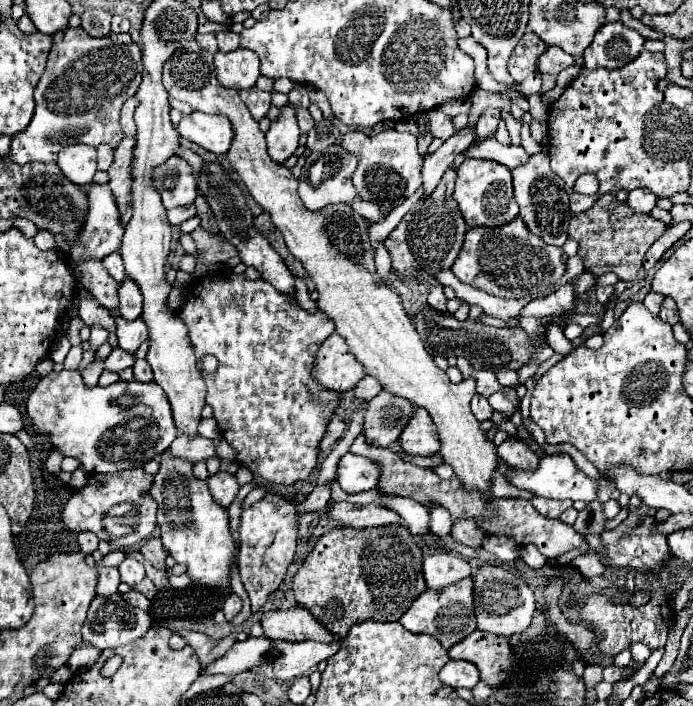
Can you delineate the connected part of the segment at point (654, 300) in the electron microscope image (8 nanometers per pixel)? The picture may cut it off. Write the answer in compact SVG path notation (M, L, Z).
M649 292L643 300L645 308L651 312L651 314L659 314L659 308L661 308L661 302L663 302L663 296L657 294L657 292Z

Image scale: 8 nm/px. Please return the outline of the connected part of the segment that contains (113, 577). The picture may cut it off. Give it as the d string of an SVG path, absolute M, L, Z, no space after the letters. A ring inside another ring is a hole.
M101 568L99 570L99 584L97 584L97 594L99 596L111 596L117 592L119 586L119 570L117 568Z

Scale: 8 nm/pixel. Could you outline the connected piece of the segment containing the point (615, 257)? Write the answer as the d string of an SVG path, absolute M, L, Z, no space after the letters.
M603 194L589 210L579 212L569 222L569 238L579 242L579 258L585 270L593 276L613 272L625 282L639 276L643 256L647 248L665 232L665 224L651 214L635 214L625 202L619 202L615 194Z

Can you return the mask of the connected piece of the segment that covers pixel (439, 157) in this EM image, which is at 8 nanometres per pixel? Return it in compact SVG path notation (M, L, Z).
M467 126L467 130L459 136L451 136L449 140L443 142L443 146L429 154L425 160L423 160L423 170L421 170L421 176L423 176L423 196L429 196L433 192L433 188L439 184L443 172L447 170L447 166L451 166L453 158L463 152L465 148L471 146L471 142L475 140L475 134L473 134L473 128Z

